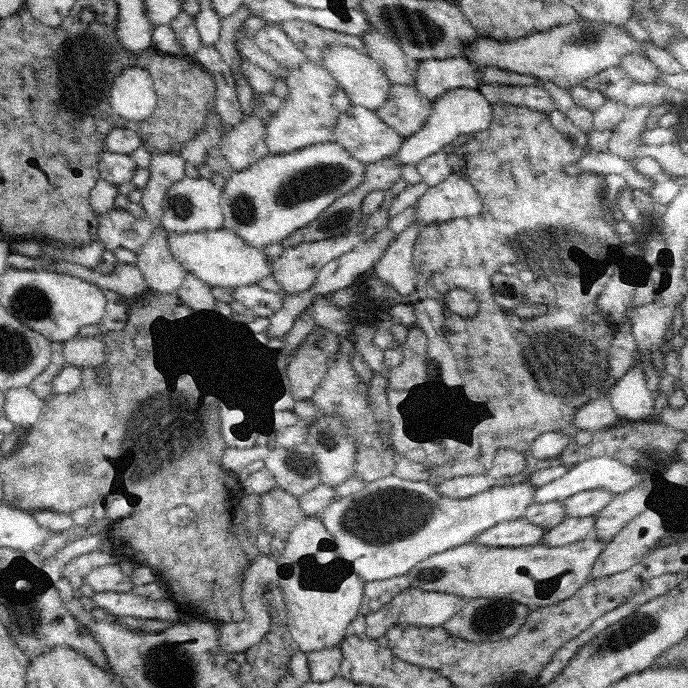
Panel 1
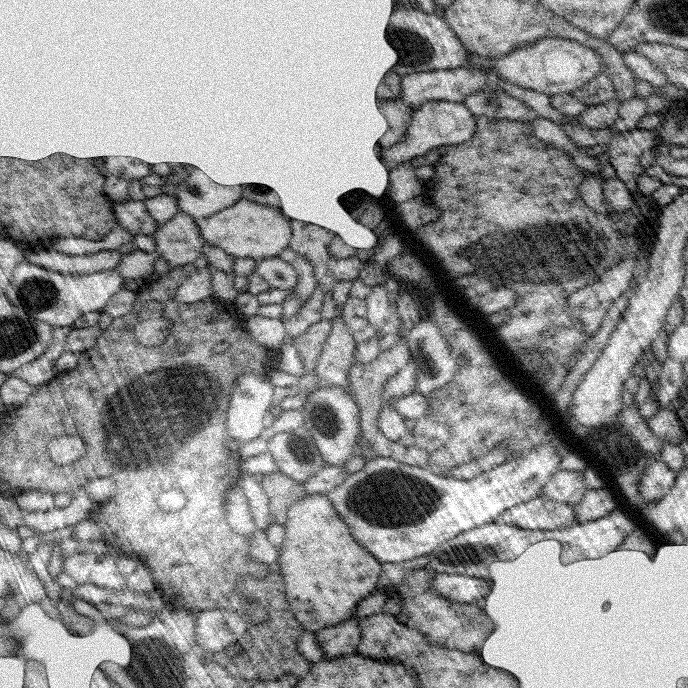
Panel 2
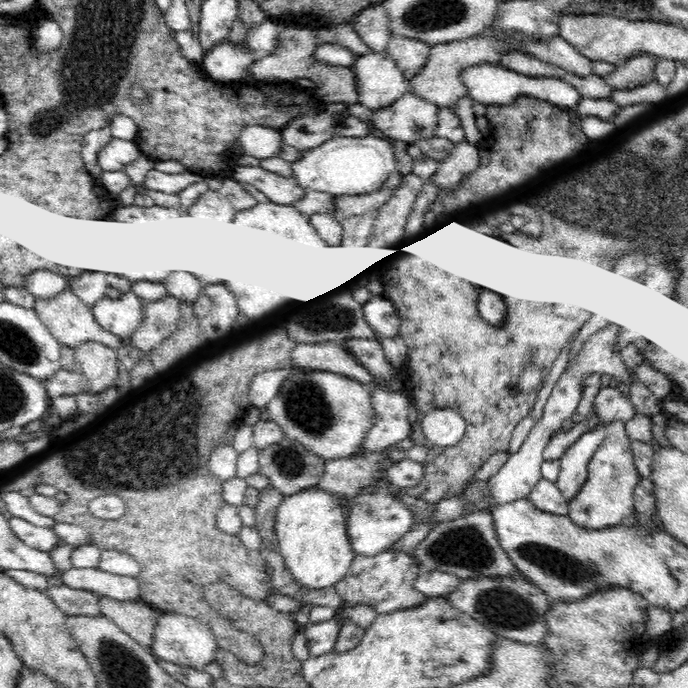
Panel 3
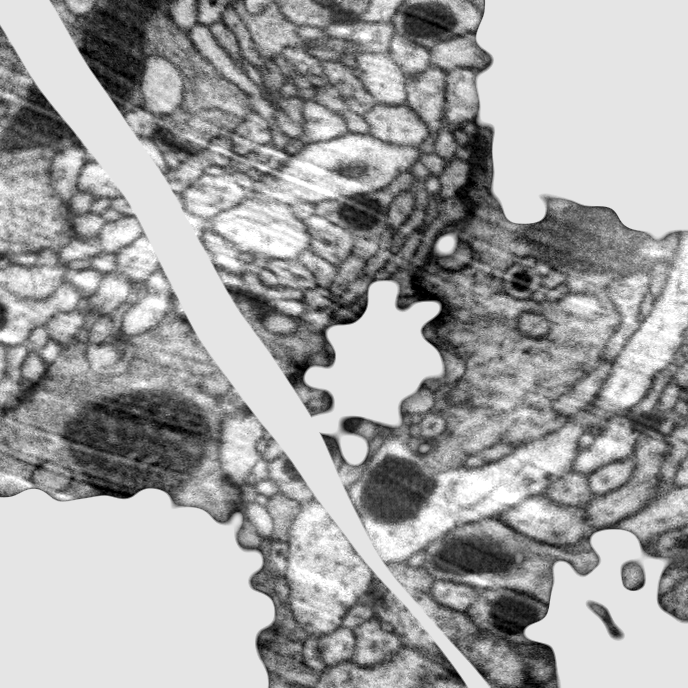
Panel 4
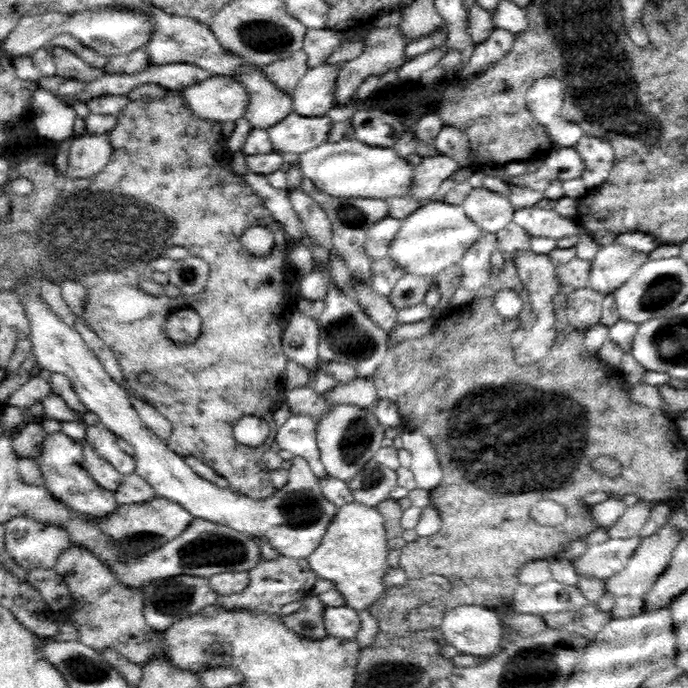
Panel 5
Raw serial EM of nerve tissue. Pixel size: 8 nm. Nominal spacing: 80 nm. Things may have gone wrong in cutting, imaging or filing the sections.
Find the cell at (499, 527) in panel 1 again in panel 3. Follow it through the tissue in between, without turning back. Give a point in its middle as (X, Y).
(552, 553)

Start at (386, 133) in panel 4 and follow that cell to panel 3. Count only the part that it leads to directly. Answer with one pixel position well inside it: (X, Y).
(411, 121)

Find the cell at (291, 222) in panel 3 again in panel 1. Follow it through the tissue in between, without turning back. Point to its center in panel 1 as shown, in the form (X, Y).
(221, 259)

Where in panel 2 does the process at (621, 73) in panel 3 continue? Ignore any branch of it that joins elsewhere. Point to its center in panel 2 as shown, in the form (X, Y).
(492, 20)

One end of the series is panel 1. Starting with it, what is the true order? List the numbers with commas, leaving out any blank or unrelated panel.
1, 2, 4, 5, 3

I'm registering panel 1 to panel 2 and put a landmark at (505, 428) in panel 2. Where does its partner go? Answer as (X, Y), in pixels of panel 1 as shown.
(509, 447)

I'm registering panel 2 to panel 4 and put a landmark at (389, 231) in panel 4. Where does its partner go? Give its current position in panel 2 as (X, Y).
(369, 218)

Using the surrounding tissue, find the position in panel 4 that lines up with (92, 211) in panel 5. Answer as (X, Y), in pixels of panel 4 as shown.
(605, 221)

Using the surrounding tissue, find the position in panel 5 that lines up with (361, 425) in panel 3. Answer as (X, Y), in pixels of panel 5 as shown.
(319, 441)

